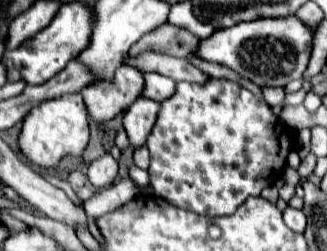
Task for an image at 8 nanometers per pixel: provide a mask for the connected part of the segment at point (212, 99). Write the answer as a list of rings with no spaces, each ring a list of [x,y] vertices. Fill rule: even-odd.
[[[208,78],[206,84],[178,82],[174,96],[160,102],[160,112],[146,144],[152,158],[148,172],[154,194],[178,208],[194,210],[198,214],[234,214],[248,196],[260,196],[266,186],[282,178],[286,168],[286,158],[280,156],[282,132],[284,126],[268,102],[242,88],[238,82],[224,78]]]

